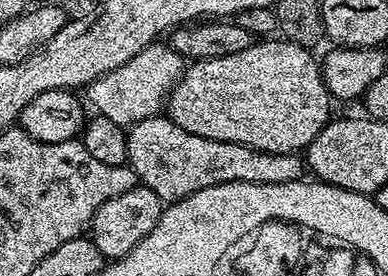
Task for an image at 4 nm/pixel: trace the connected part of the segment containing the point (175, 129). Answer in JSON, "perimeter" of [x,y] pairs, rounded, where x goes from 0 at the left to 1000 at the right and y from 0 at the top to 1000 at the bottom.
{"perimeter":[[[420,409],[340,446],[325,478],[327,591],[345,612],[351,652],[394,685],[430,743],[572,663],[724,670],[768,663],[786,634],[786,591],[768,558],[683,554],[590,511],[508,496],[508,482],[466,467]]]}

